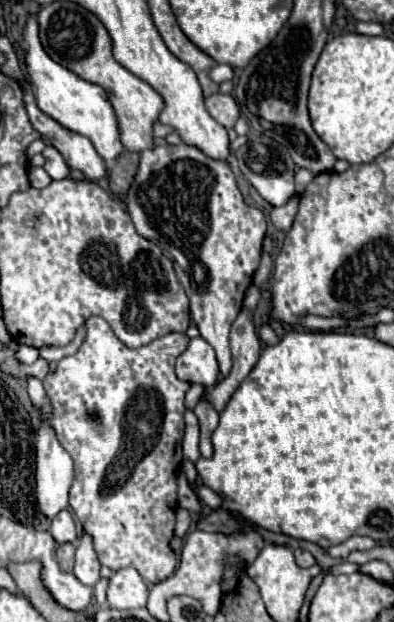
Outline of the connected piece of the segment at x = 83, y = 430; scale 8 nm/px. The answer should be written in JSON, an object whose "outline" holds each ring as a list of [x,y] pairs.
{"outline":[[[91,316],[85,322],[85,340],[75,356],[63,358],[57,370],[43,380],[53,406],[53,430],[61,446],[75,460],[75,480],[69,490],[69,506],[83,524],[83,532],[93,538],[93,548],[103,566],[111,570],[135,568],[149,584],[157,584],[173,574],[177,558],[169,546],[177,510],[177,468],[183,440],[183,400],[187,382],[175,376],[175,358],[185,352],[187,334],[173,332],[153,340],[149,346],[127,348],[109,324]]]}

